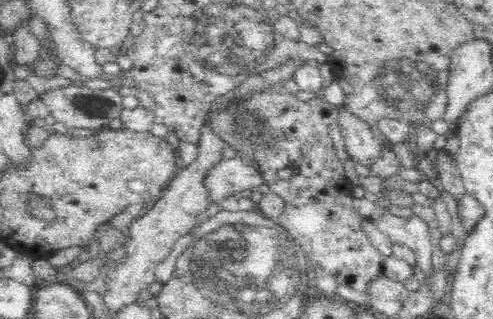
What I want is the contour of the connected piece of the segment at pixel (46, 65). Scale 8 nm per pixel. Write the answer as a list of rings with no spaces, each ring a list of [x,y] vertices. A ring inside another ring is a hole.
[[[44,21],[44,26],[46,26],[48,33],[42,40],[38,41],[35,59],[27,65],[24,64],[24,66],[34,76],[56,78],[56,76],[60,76],[60,66],[62,66],[62,64],[56,63],[61,60],[58,52],[58,43],[53,38],[53,34],[50,34],[51,24]]]

